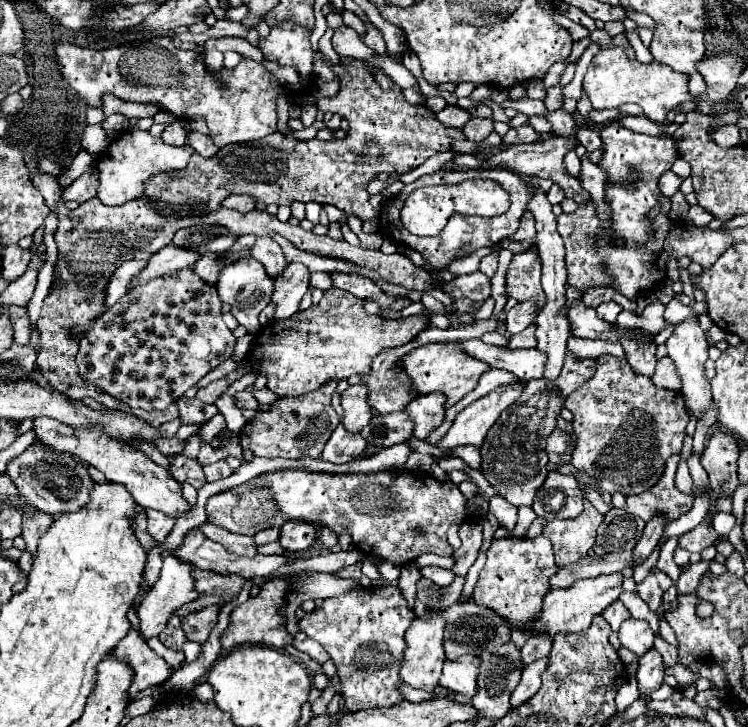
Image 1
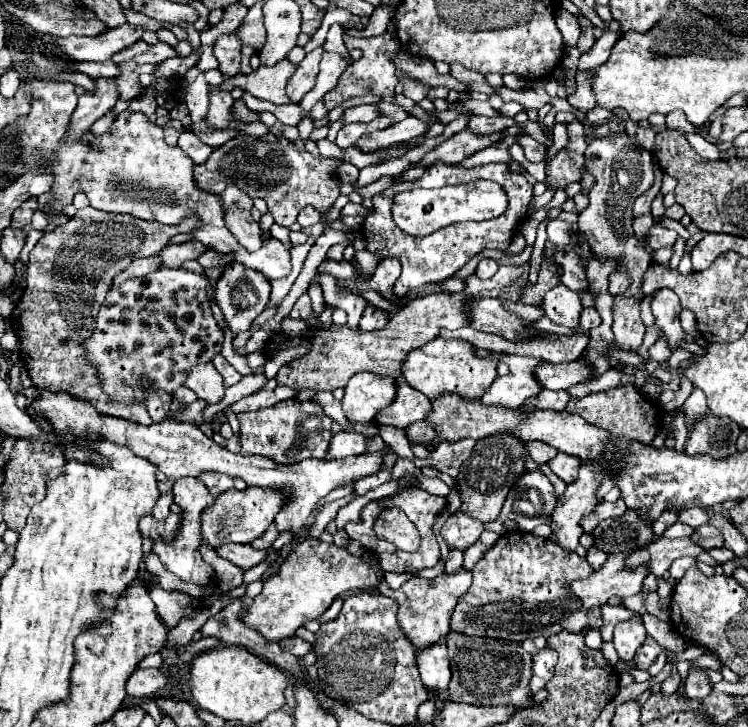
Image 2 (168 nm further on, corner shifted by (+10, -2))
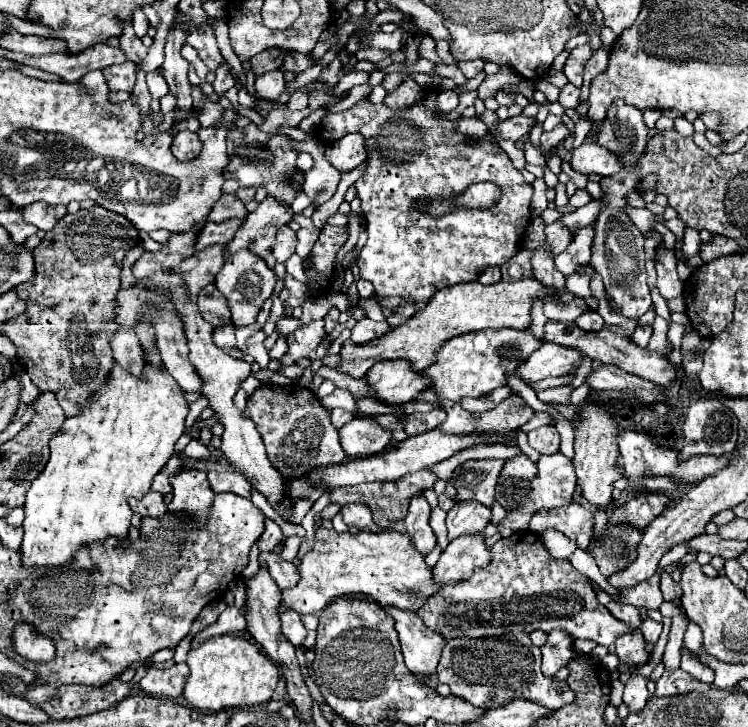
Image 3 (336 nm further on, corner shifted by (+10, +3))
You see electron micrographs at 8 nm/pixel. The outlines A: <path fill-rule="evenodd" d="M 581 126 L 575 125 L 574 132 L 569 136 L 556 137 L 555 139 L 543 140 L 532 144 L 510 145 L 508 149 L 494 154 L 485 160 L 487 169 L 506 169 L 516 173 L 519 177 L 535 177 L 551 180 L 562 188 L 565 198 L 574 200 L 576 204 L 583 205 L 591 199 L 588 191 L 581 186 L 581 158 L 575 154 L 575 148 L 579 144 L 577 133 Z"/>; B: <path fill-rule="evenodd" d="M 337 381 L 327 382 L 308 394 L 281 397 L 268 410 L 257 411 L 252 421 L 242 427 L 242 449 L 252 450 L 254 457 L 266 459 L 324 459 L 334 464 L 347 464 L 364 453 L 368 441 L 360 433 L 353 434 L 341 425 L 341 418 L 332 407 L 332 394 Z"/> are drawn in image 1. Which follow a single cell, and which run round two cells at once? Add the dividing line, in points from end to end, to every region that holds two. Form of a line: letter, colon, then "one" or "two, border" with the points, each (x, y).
A: two, border (574, 151), (571, 150), (564, 157), (564, 165), (566, 171), (580, 181)
B: two, border (340, 424), (333, 430), (322, 447), (321, 458)

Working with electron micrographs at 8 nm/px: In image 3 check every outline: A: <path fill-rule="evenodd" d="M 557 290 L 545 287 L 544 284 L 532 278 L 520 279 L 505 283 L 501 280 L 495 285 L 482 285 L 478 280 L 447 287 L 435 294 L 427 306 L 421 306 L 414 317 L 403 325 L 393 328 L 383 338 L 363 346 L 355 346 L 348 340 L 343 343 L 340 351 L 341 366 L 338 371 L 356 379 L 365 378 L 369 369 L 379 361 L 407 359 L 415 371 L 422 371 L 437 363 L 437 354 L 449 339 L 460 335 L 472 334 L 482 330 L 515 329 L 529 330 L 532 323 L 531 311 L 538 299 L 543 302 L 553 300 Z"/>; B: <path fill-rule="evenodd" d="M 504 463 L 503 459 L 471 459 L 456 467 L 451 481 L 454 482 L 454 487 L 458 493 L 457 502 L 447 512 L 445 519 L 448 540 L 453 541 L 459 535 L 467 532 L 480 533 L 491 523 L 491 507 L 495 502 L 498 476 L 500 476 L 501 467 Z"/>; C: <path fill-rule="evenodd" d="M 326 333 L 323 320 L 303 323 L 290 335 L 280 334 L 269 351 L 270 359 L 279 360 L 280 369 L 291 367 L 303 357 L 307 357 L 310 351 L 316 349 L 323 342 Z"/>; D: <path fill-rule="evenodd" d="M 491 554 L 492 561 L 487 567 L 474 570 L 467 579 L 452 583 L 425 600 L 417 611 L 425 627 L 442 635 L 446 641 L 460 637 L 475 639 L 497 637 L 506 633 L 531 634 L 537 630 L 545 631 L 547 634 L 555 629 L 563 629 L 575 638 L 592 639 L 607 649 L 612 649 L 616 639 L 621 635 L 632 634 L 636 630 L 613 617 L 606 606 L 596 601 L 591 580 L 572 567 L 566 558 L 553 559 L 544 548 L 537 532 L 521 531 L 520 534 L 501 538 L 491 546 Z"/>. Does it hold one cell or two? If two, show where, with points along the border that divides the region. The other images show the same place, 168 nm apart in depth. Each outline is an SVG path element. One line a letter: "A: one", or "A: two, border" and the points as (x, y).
A: one
B: two, border (457, 500), (479, 500), (490, 507)
C: two, border (288, 335), (285, 339), (287, 349), (279, 360)
D: one

